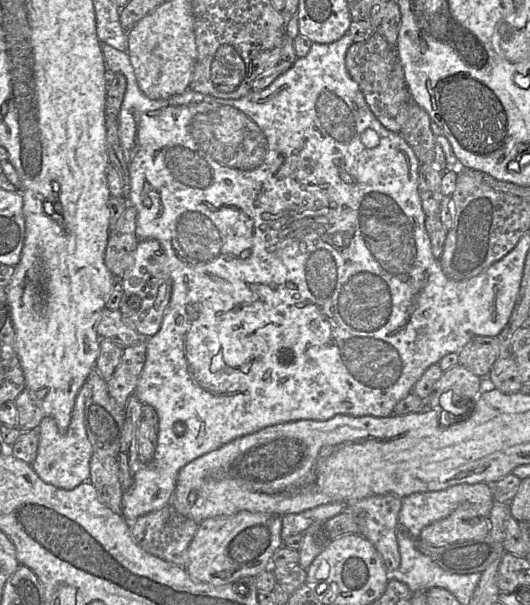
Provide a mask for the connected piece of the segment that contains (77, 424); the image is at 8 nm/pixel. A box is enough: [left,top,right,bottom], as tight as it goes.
[30,382,93,490]

